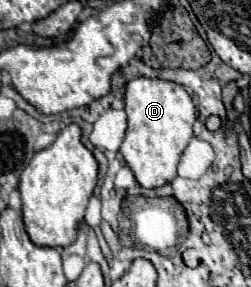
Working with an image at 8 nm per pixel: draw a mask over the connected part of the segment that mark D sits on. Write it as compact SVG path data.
M135 77L127 83L125 111L129 125L121 145L121 155L133 169L135 179L145 189L155 189L171 183L177 177L179 157L193 137L197 109L191 101L191 95L175 81Z

